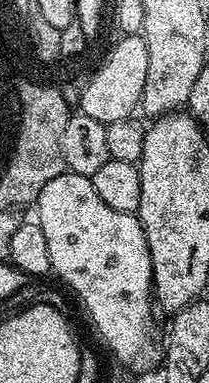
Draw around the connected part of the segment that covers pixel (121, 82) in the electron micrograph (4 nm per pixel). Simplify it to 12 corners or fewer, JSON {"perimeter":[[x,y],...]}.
{"perimeter":[[140,34],[117,37],[87,79],[79,113],[133,117],[146,88]]}

